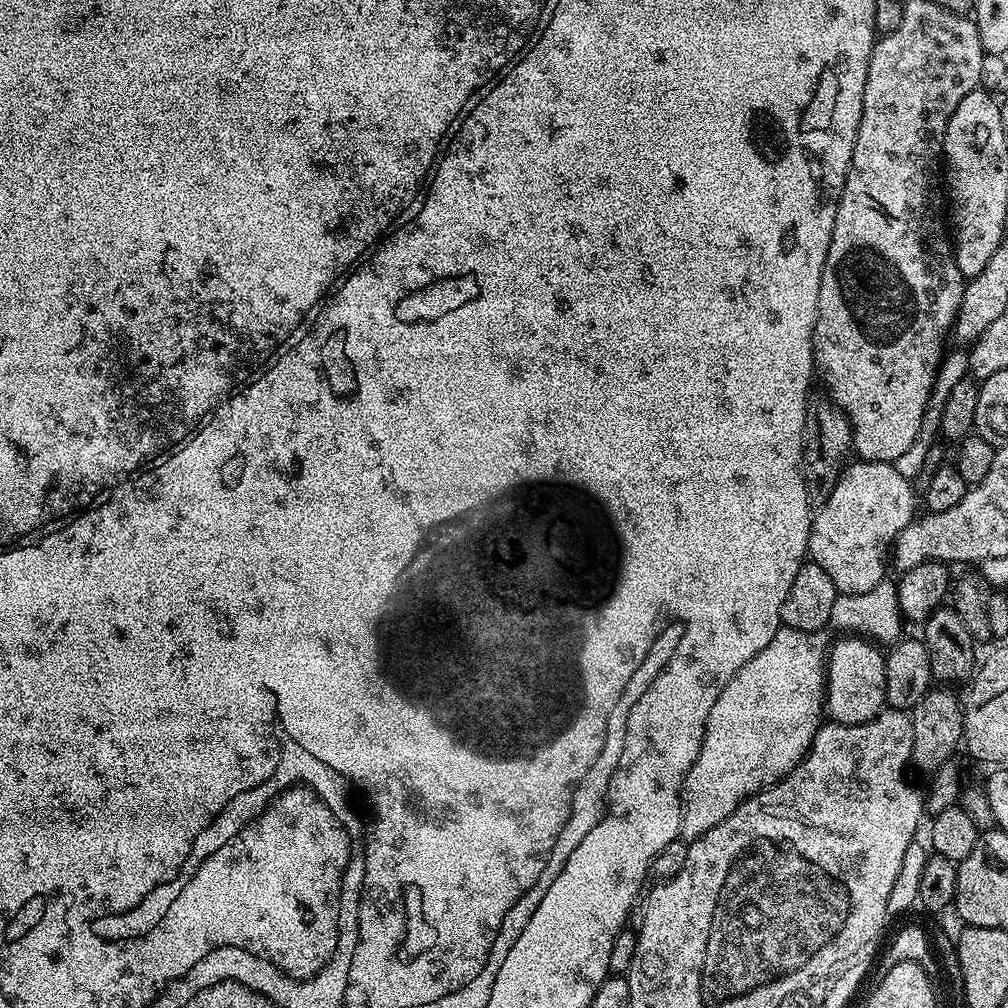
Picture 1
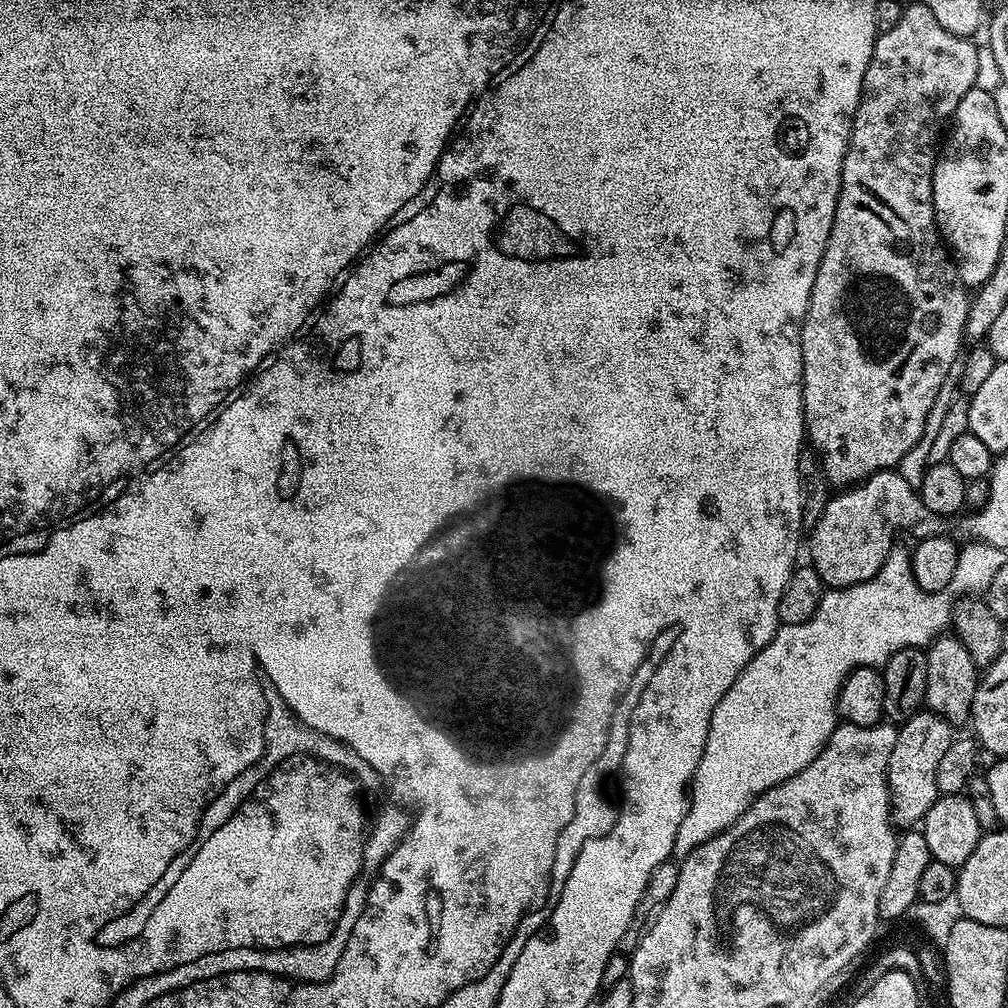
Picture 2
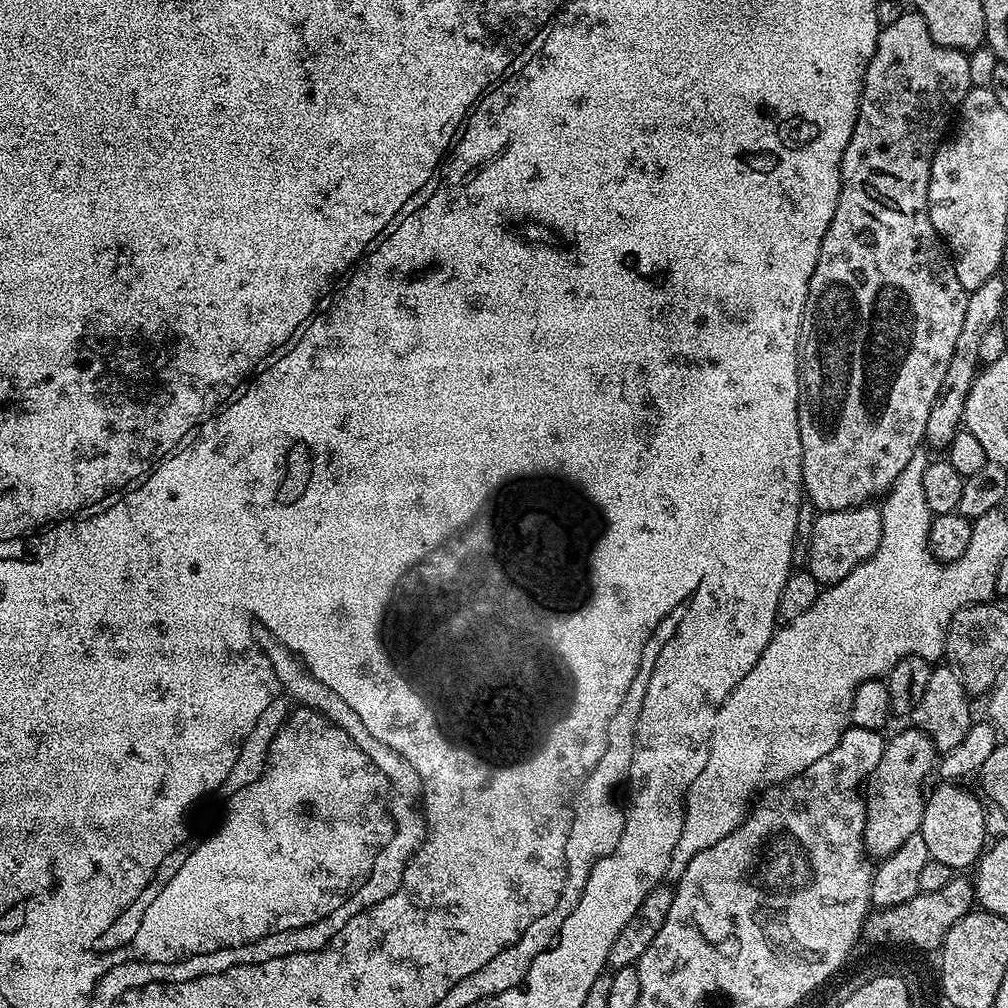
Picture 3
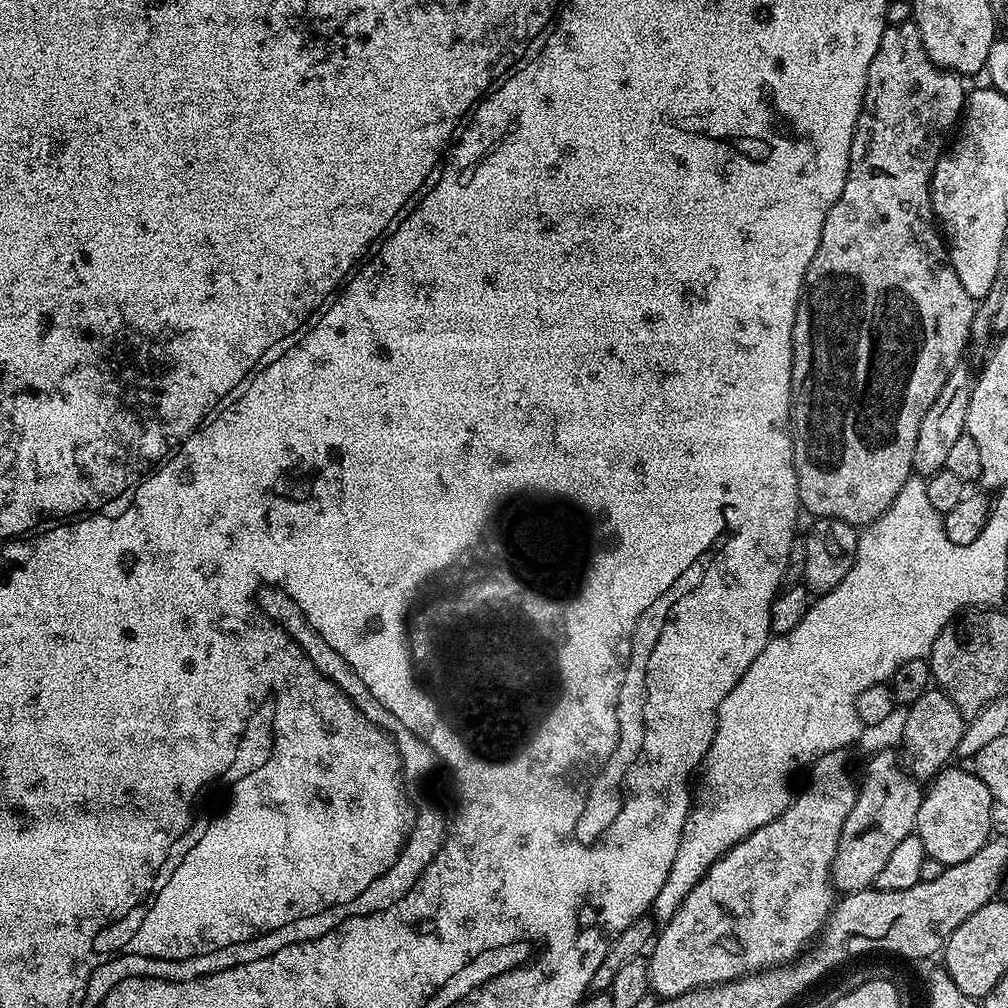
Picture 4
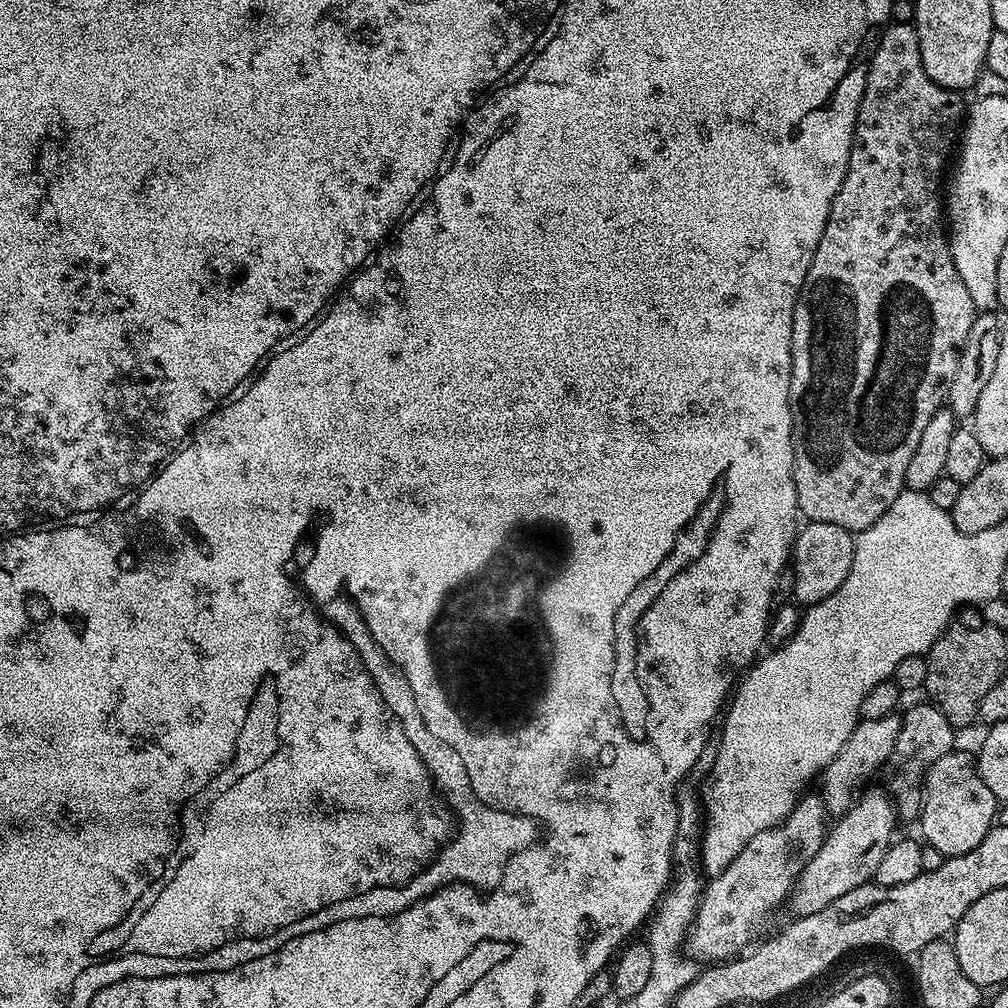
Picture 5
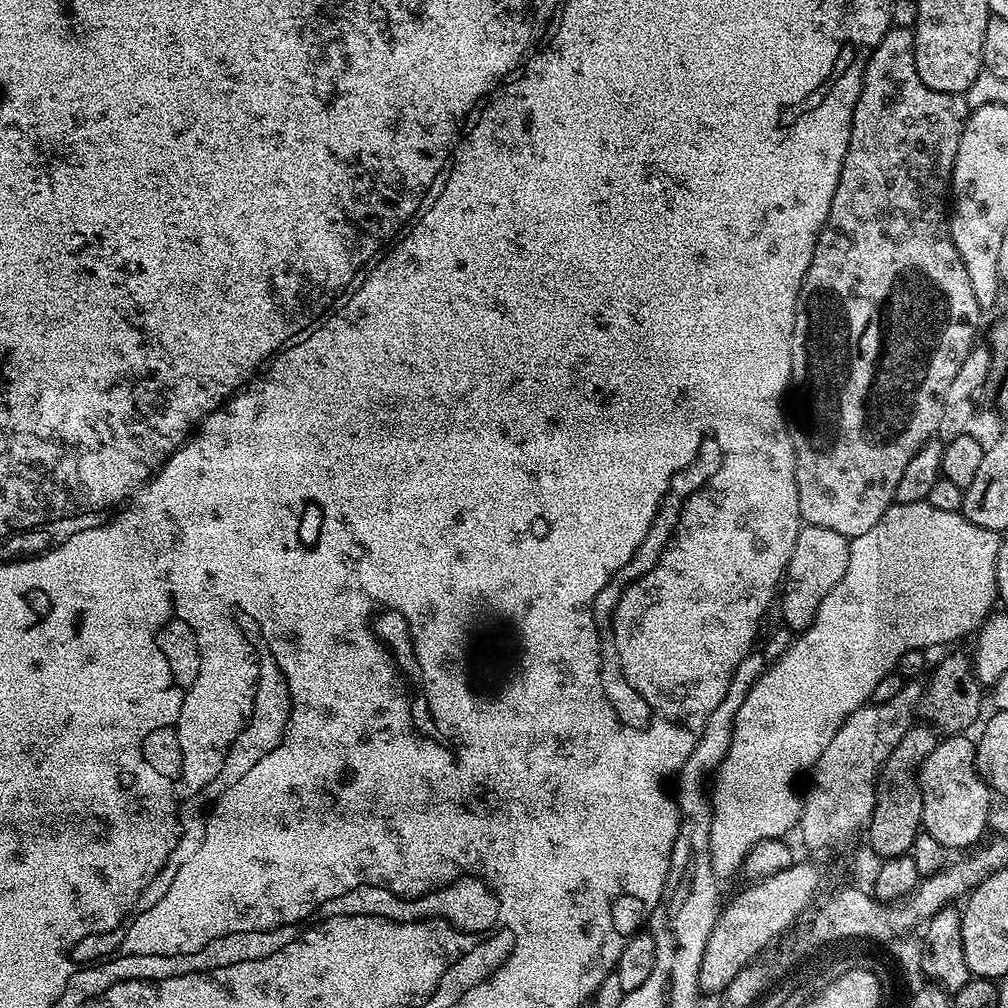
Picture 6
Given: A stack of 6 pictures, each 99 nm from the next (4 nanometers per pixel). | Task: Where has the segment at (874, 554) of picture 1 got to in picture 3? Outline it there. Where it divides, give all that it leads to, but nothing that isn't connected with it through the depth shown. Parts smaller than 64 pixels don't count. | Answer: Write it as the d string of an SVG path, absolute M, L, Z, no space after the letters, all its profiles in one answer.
M861 506L820 512L813 522L813 537L810 538L809 560L807 571L822 586L836 584L850 570L854 570L864 560L869 560L878 550L878 542L882 538L882 514L876 506Z

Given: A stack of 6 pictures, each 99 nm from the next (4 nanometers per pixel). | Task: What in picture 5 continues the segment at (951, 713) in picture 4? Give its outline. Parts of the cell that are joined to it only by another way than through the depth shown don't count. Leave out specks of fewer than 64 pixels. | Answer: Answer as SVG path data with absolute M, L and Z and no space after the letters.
M931 702L916 704L908 713L903 713L898 742L894 742L892 756L888 759L886 773L888 772L888 784L886 791L896 805L896 815L901 821L915 821L920 814L920 807L924 805L924 776L928 767L942 754L953 751L952 744L958 736L957 729L942 714L942 710Z

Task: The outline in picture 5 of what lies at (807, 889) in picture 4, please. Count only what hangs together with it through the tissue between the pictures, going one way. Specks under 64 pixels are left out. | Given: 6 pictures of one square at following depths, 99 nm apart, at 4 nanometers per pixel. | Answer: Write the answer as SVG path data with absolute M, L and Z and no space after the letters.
M818 794L808 795L801 795L792 813L781 824L774 825L770 830L762 830L762 834L754 834L754 838L750 838L746 846L742 846L738 858L734 858L734 862L730 862L730 866L726 866L722 874L711 877L705 883L700 905L696 907L696 917L692 919L692 926L686 937L686 952L691 959L697 962L705 960L703 963L711 966L741 955L757 939L756 932L762 931L764 923L779 910L780 903L783 900L785 903L791 897L797 878L810 858L818 854L830 827L830 814L824 808L823 798Z

